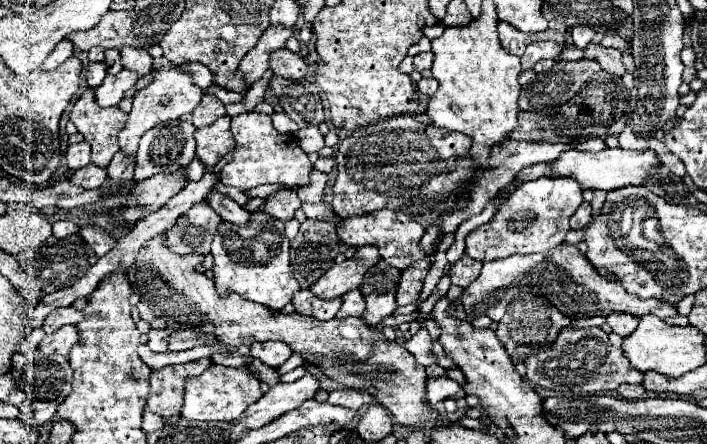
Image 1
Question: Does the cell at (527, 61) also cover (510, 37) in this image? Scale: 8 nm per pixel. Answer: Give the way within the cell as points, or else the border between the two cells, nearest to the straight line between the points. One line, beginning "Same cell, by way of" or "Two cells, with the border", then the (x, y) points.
Two cells, with the border (520, 57), (524, 55), (526, 46), (532, 42), (554, 41), (559, 45), (566, 45)

